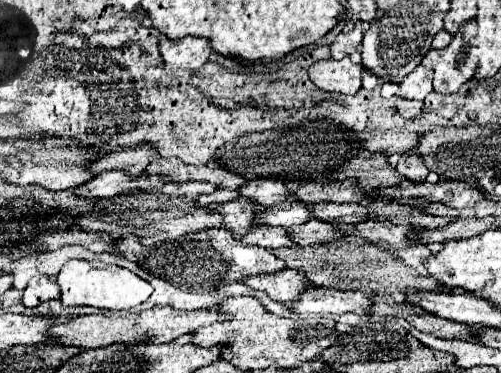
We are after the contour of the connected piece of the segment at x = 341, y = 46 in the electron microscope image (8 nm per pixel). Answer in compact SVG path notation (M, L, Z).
M356 23L356 27L348 33L340 33L334 43L330 45L330 51L332 51L332 57L334 59L344 59L348 55L352 55L354 51L358 51L360 43L362 43L362 35L364 35L364 23Z

